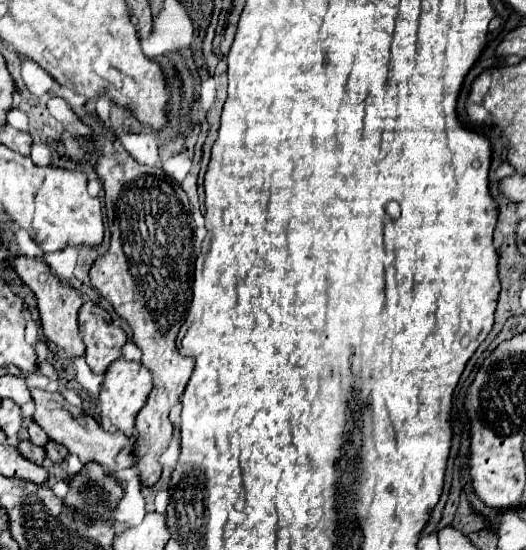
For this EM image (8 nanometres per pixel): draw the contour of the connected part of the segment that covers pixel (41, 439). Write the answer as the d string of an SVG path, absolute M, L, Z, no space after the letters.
M33 421L29 423L27 431L29 431L29 435L31 435L31 443L35 443L35 445L39 445L39 447L45 447L45 445L47 445L49 437L45 435L45 431L39 431L39 427L35 427Z

